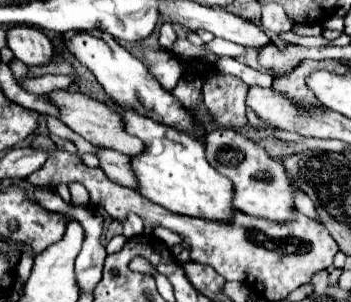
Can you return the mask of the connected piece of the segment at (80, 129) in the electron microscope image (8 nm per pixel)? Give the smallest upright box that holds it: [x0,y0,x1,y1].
[49,91,145,157]

